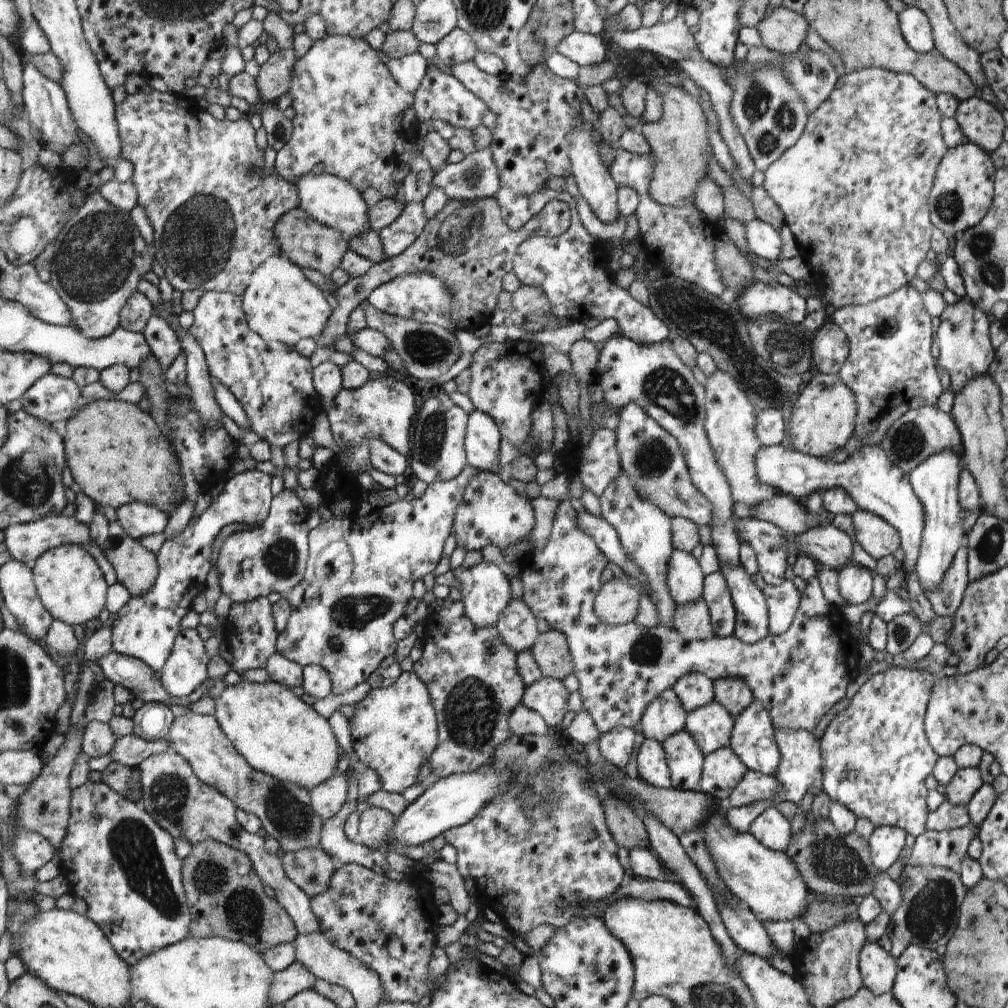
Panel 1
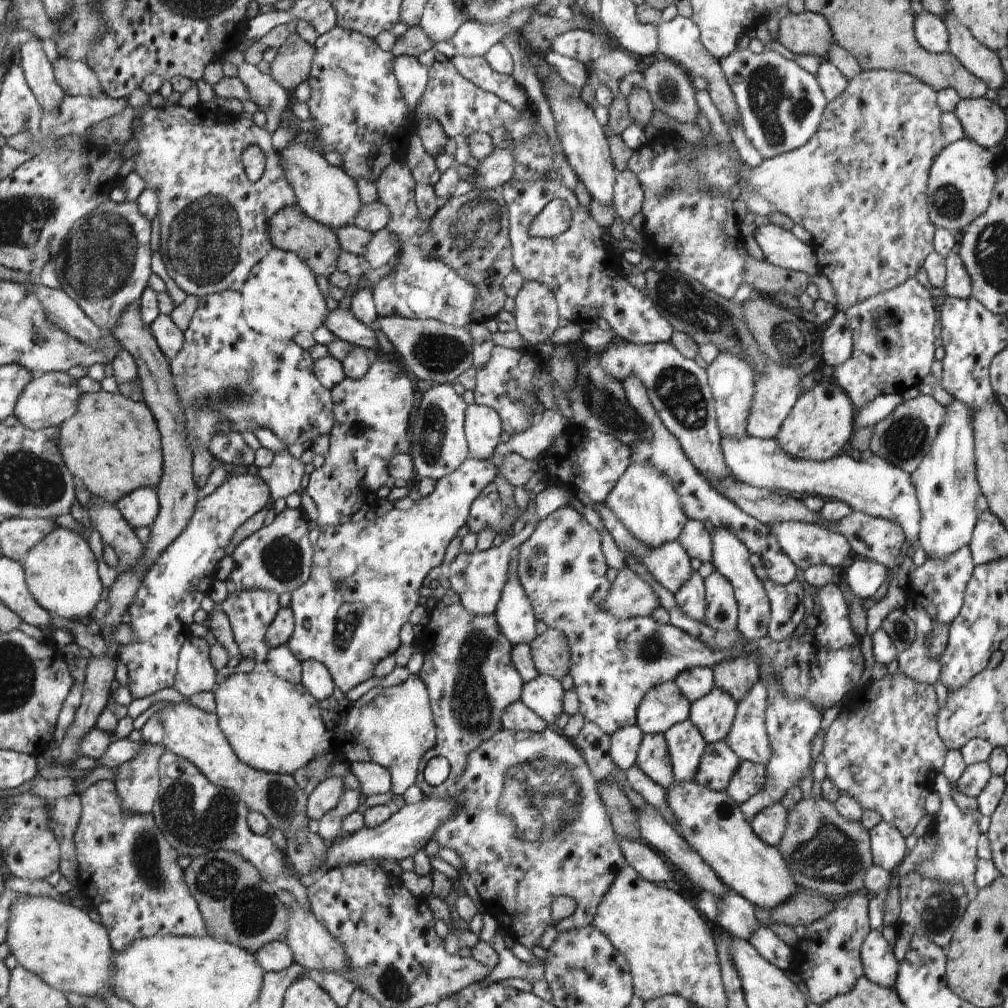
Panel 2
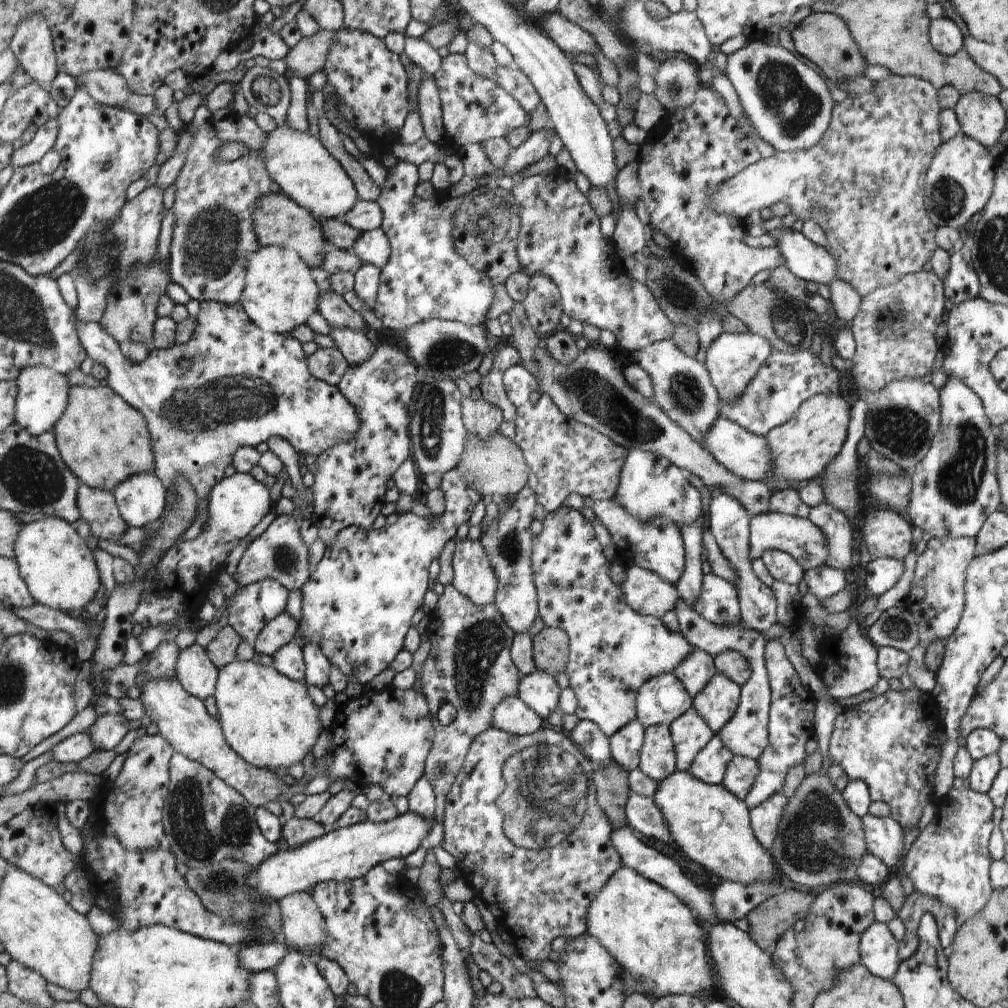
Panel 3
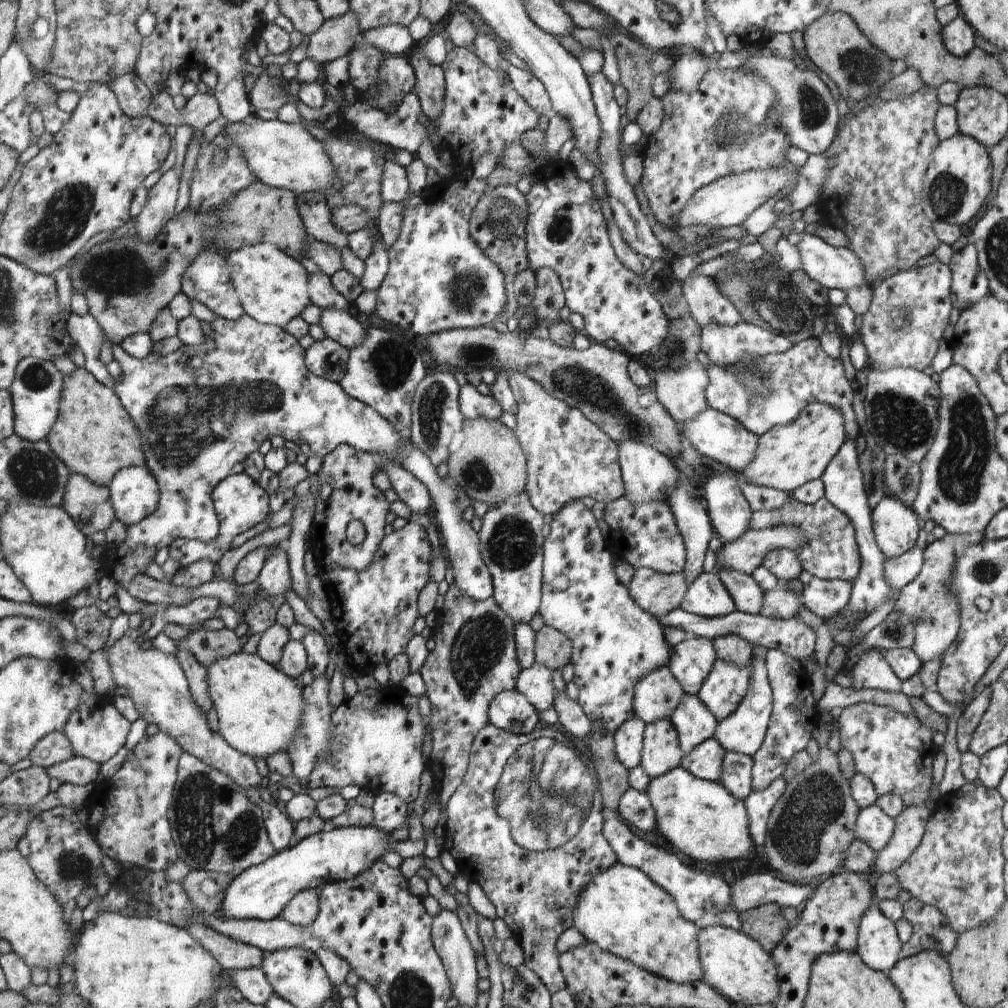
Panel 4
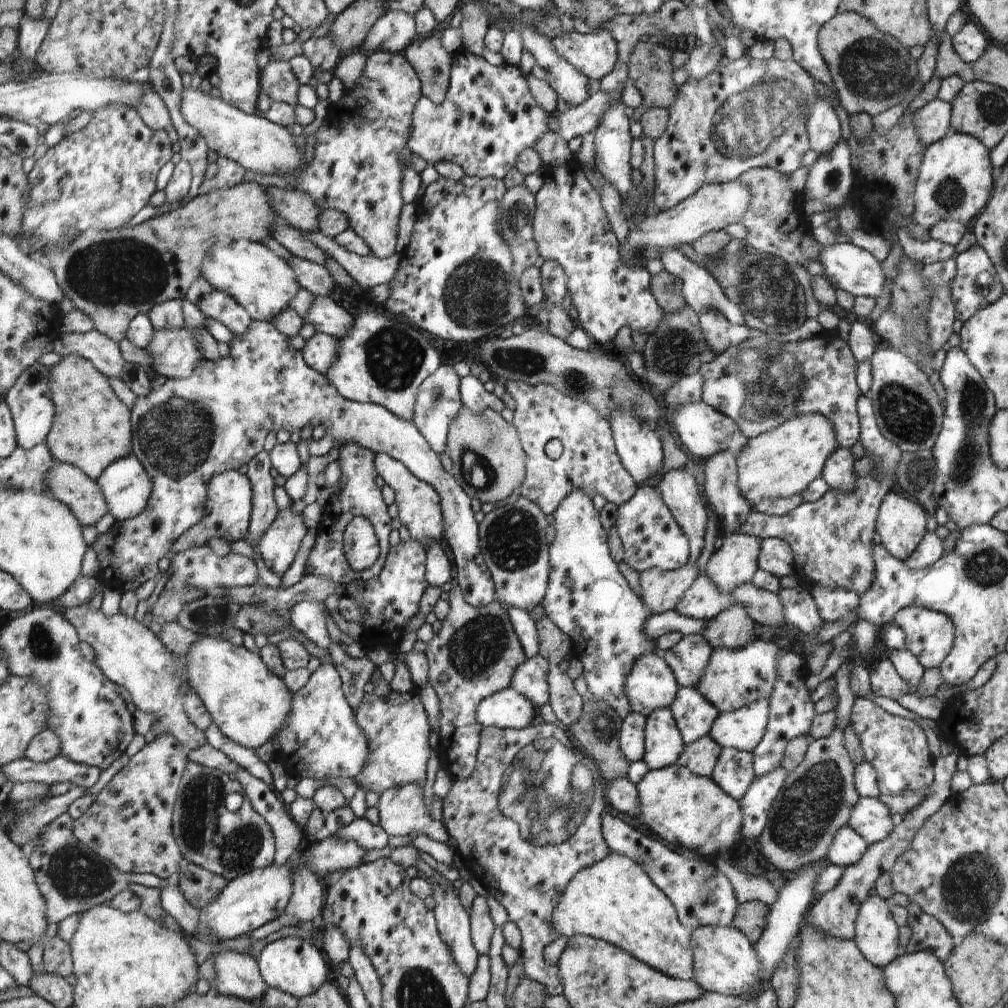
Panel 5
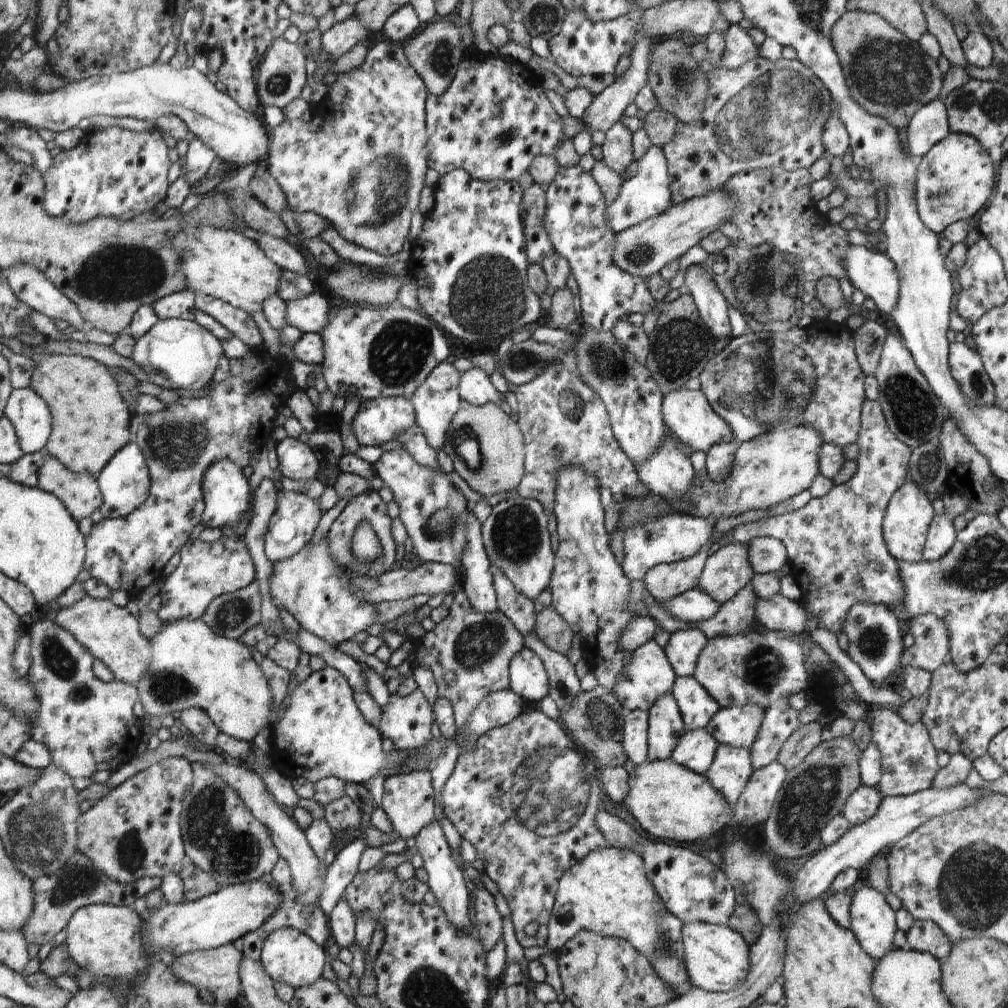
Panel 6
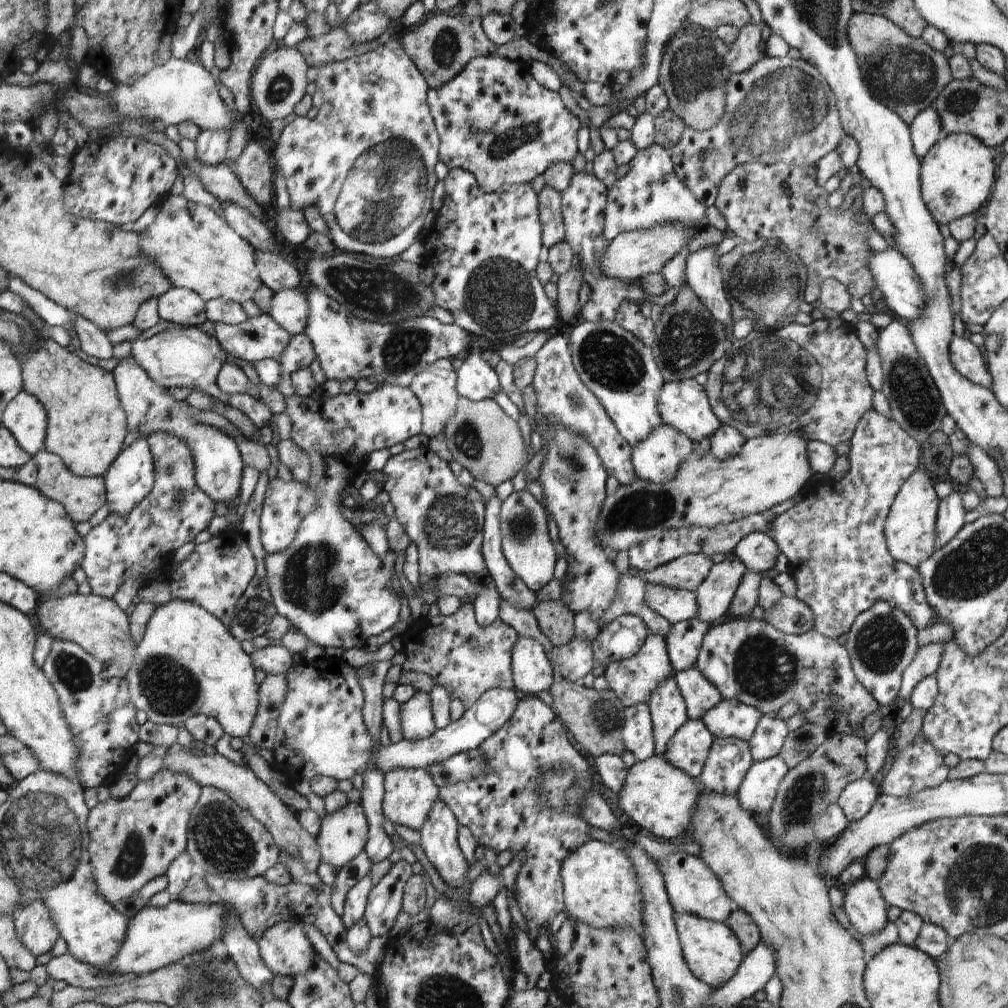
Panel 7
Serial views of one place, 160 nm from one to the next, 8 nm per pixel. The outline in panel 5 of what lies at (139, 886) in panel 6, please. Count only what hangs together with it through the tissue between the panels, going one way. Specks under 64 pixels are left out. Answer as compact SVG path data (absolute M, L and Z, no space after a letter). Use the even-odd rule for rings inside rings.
M68 813L58 816L43 830L32 850L31 867L34 868L39 891L47 902L47 924L60 923L68 916L84 913L100 904L110 902L122 890L128 890L130 884L140 884L149 888L162 888L164 880L154 874L136 872L122 873L108 860L104 860L90 850L86 844L74 837L73 819Z

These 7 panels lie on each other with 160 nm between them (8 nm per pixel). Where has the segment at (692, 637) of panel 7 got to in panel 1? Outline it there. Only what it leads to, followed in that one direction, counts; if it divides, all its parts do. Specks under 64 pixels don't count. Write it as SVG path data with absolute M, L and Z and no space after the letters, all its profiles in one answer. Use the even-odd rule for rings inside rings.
M689 673L681 677L672 688L683 702L687 713L715 701L715 682L706 674Z

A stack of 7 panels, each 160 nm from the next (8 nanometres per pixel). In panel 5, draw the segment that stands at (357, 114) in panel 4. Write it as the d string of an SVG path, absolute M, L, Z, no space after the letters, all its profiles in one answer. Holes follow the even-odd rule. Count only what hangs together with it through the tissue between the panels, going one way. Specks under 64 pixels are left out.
M456 54L453 58L452 70L449 80L449 88L444 101L440 105L436 105L431 102L430 98L421 97L418 104L415 106L415 113L412 114L412 132L411 137L408 138L407 148L410 152L417 154L423 160L423 165L430 164L434 166L436 162L452 162L452 164L458 164L464 174L468 177L485 178L492 177L496 179L504 179L507 174L515 169L516 162L519 161L519 156L528 150L528 148L534 148L536 142L540 140L546 134L548 130L548 112L536 103L535 96L532 95L530 88L528 88L529 80L520 71L519 66L512 66L512 64L507 65L503 63L501 66L492 66L488 64L486 60L480 55L474 56L474 54Z

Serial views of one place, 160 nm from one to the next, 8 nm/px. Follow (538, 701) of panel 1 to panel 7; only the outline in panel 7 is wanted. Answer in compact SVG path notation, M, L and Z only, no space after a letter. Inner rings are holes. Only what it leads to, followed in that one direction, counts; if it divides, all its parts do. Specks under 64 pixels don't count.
M519 636L511 666L515 678L515 691L519 695L540 695L554 684L553 665L542 642Z

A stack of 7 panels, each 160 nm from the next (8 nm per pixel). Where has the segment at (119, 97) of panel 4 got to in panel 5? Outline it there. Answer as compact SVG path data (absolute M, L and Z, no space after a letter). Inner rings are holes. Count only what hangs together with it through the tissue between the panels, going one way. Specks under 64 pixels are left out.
M146 86L146 92L142 98L134 104L134 109L139 112L151 130L164 130L172 127L172 118L162 98L150 86Z

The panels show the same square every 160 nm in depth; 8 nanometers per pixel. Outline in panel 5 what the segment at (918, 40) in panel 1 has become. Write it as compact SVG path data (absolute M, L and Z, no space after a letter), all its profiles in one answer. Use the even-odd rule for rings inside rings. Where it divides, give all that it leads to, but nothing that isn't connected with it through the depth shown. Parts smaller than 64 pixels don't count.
M966 20L958 34L951 38L956 54L965 64L974 64L982 58L991 39L984 33L976 22Z

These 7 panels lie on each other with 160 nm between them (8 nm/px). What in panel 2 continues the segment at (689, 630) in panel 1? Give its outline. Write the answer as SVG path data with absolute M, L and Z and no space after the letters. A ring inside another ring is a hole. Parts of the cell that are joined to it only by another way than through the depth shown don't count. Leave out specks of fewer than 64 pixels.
M697 571L680 590L673 594L680 610L692 620L705 623L707 614L706 583Z

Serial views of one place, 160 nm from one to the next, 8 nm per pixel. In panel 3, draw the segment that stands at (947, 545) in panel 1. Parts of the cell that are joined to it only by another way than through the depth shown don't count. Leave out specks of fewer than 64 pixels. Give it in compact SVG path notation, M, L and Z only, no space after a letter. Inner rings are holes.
M950 378L939 390L941 419L926 456L911 472L911 493L906 516L934 539L972 537L1001 500L996 478L998 436L992 430L982 401L965 384Z

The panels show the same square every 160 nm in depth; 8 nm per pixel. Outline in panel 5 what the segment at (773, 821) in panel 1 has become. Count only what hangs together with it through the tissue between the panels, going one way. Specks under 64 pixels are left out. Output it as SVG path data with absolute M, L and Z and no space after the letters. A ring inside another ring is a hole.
M779 767L764 776L754 776L739 805L743 812L742 836L758 838L767 828L769 811L776 796L783 790L788 772Z

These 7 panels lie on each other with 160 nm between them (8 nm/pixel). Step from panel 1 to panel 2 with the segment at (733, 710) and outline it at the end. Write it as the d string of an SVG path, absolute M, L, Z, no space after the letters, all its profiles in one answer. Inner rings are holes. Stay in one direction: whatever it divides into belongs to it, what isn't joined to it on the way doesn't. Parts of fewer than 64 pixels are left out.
M754 655L728 659L712 668L715 686L739 703L761 678L758 658Z

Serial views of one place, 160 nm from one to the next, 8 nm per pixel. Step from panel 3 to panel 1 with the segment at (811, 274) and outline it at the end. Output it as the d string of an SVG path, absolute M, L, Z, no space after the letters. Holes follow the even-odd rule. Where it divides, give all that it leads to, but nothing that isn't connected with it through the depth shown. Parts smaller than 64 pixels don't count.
M754 219L752 222L745 224L746 242L748 250L763 260L775 262L779 260L782 249L782 239L780 231L768 222Z

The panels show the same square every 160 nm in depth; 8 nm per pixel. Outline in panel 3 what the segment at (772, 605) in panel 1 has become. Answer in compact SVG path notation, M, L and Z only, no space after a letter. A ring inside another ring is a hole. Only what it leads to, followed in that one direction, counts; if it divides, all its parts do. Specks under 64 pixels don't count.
M777 580L772 583L771 589L778 600L778 622L776 623L784 626L781 634L783 635L786 630L793 635L798 633L800 627L808 619L798 591L798 585L789 585L787 582Z

